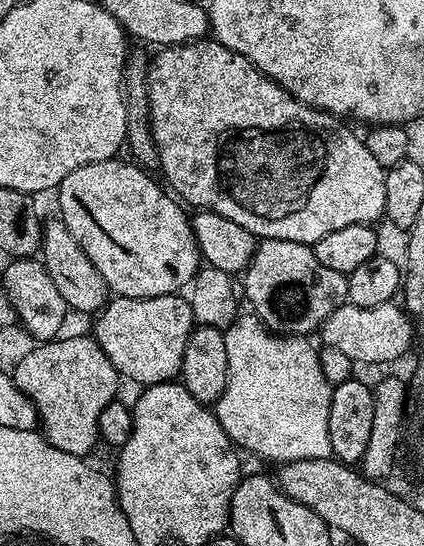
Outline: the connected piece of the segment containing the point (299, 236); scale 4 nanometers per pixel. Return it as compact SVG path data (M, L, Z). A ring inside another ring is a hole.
M214 39L190 41L184 45L160 48L156 53L159 54L153 57L153 64L147 75L147 86L151 92L151 130L159 156L158 168L163 169L164 175L167 176L166 184L188 206L196 205L194 207L196 210L225 215L225 219L233 219L233 223L245 227L245 231L255 234L259 239L272 237L310 246L314 246L317 239L325 239L329 231L341 231L341 227L350 225L371 225L384 216L385 170L381 167L381 163L377 163L377 159L373 159L373 155L369 155L369 147L364 138L360 134L358 137L350 129L352 128L350 124L344 123L334 113L326 113L324 109L303 105L275 81L270 81L252 61L245 59L245 55L237 55L220 41Z

